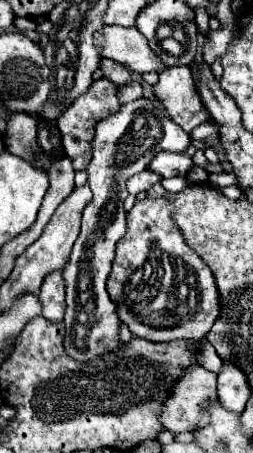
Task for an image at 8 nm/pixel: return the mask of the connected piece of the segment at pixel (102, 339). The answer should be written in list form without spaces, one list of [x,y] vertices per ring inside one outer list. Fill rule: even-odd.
[[[137,98],[131,104],[125,104],[117,110],[117,114],[111,114],[107,120],[101,120],[95,126],[95,138],[91,142],[93,146],[93,160],[89,162],[89,186],[93,190],[93,200],[87,204],[81,220],[81,234],[73,246],[73,252],[69,256],[69,262],[65,264],[63,278],[65,278],[65,290],[67,290],[67,310],[65,310],[65,326],[67,326],[67,336],[65,336],[65,350],[71,358],[79,362],[87,362],[95,356],[101,356],[105,352],[111,352],[119,344],[119,318],[115,312],[115,304],[111,302],[105,282],[111,272],[111,262],[115,258],[115,244],[119,238],[125,234],[125,210],[123,210],[123,200],[127,198],[125,190],[125,180],[133,174],[139,174],[147,168],[147,164],[153,160],[155,154],[159,152],[183,152],[191,144],[191,136],[177,126],[173,120],[167,120],[167,116],[159,110],[157,104],[151,104],[147,98]],[[81,324],[85,326],[85,338],[83,344],[75,344],[75,326]]]

